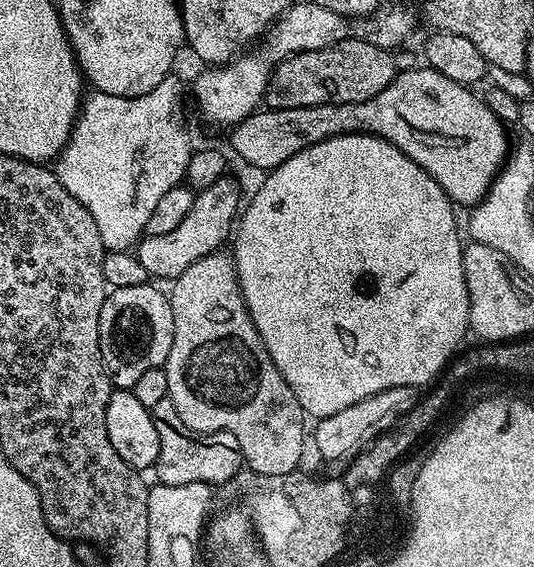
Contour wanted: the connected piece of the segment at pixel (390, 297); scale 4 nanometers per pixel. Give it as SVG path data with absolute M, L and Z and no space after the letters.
M368 134L334 136L325 142L317 142L301 150L301 154L293 154L293 158L270 169L264 176L267 177L264 178L263 185L256 190L255 197L248 204L246 201L238 217L237 231L233 236L233 259L239 289L253 318L253 326L257 326L257 334L261 334L263 344L269 350L277 370L281 370L285 382L289 382L289 390L293 390L304 413L315 420L329 418L329 414L346 410L353 406L353 402L369 398L369 394L389 390L389 386L419 388L429 383L450 362L451 355L453 360L460 351L459 343L469 336L471 326L469 290L465 286L463 265L465 244L464 241L459 241L459 224L455 221L456 205L451 203L445 190L397 146L381 136Z

